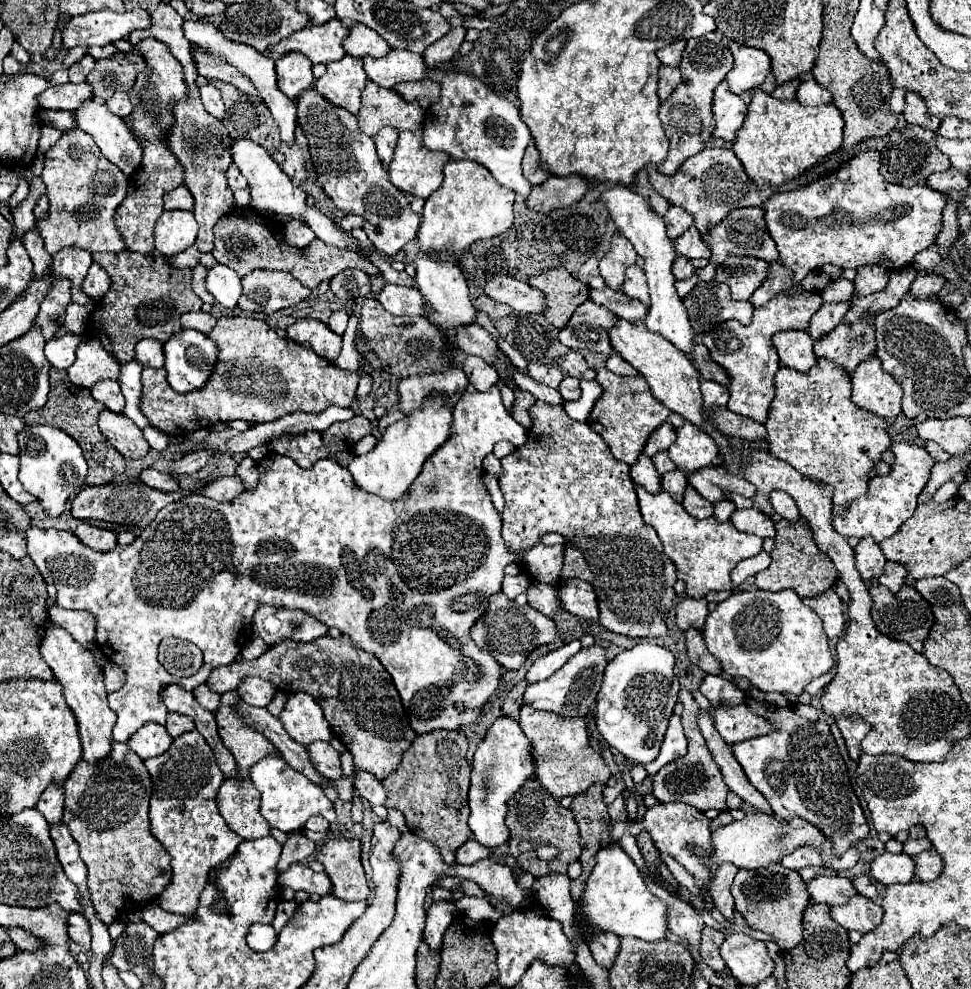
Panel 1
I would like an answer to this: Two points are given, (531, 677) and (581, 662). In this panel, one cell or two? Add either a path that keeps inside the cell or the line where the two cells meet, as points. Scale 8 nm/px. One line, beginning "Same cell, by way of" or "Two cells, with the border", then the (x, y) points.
Two cells, with the border (529, 685), (538, 683), (538, 681), (548, 680), (556, 671), (562, 669), (568, 662), (568, 659), (574, 657), (583, 646)

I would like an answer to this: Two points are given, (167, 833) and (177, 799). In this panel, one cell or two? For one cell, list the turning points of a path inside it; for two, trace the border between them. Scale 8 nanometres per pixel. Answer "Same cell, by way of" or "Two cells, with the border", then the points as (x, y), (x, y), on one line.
Same cell, by way of (160, 811)

